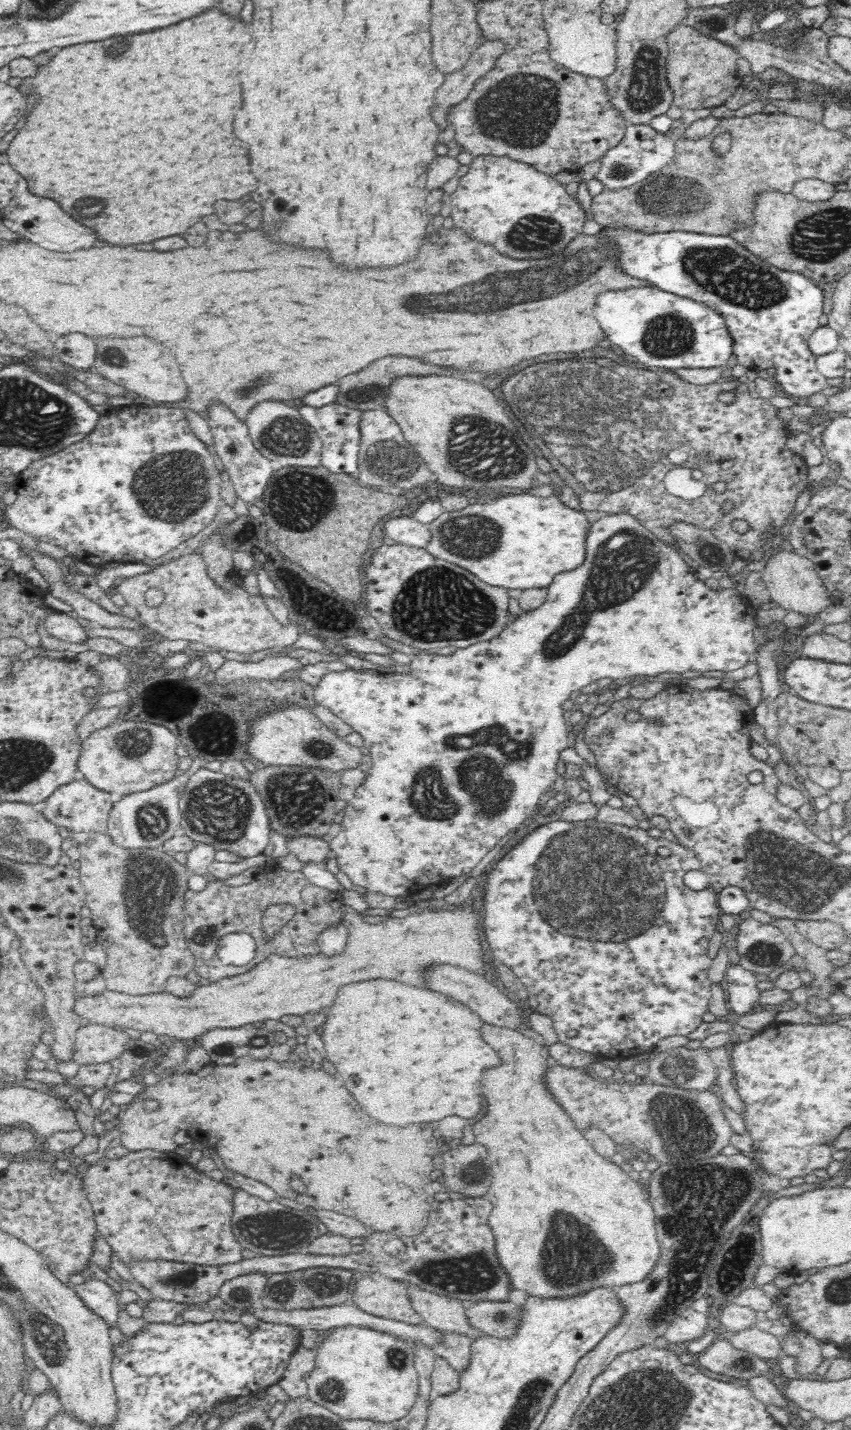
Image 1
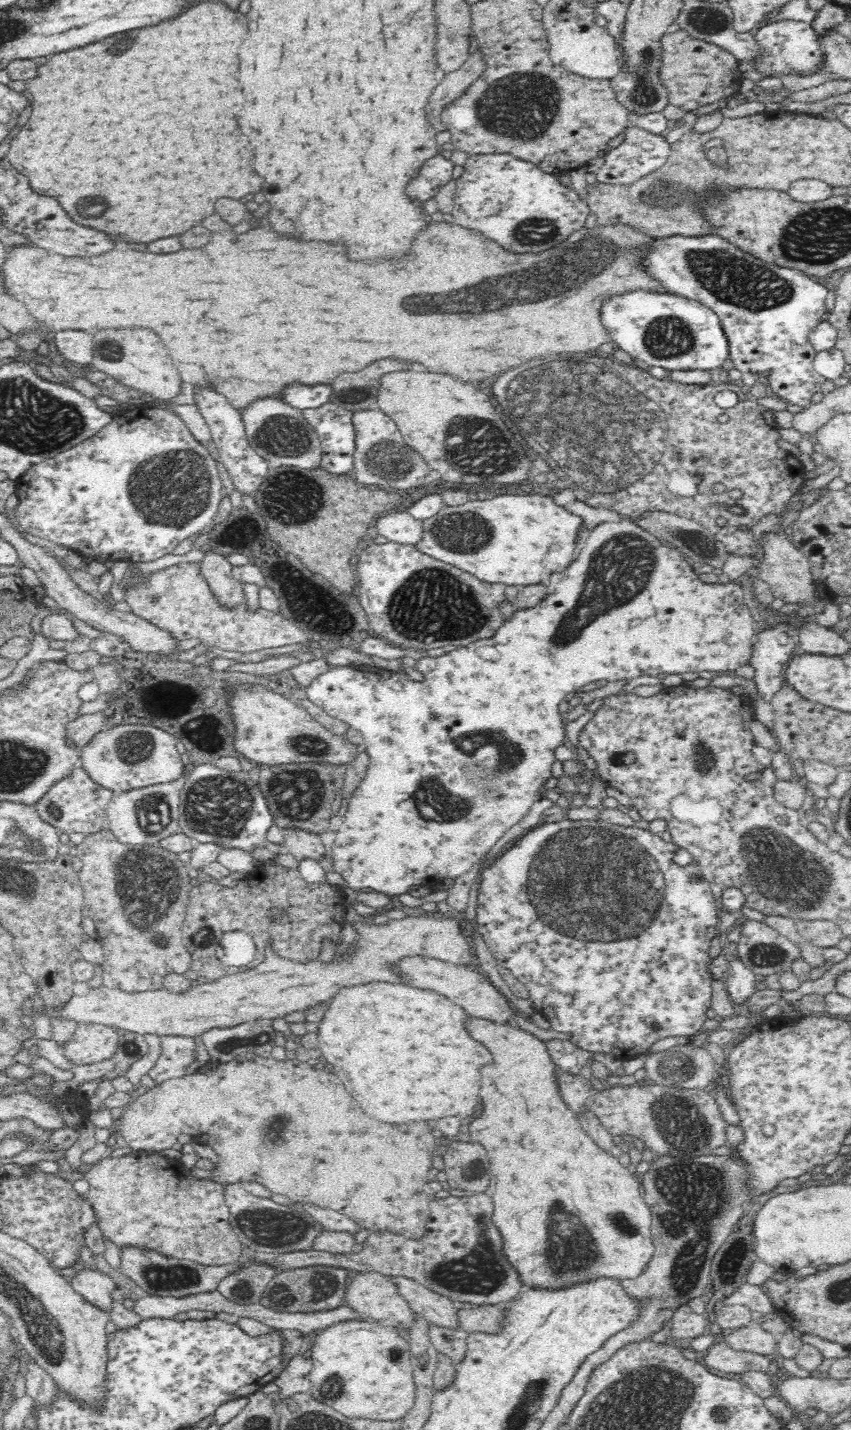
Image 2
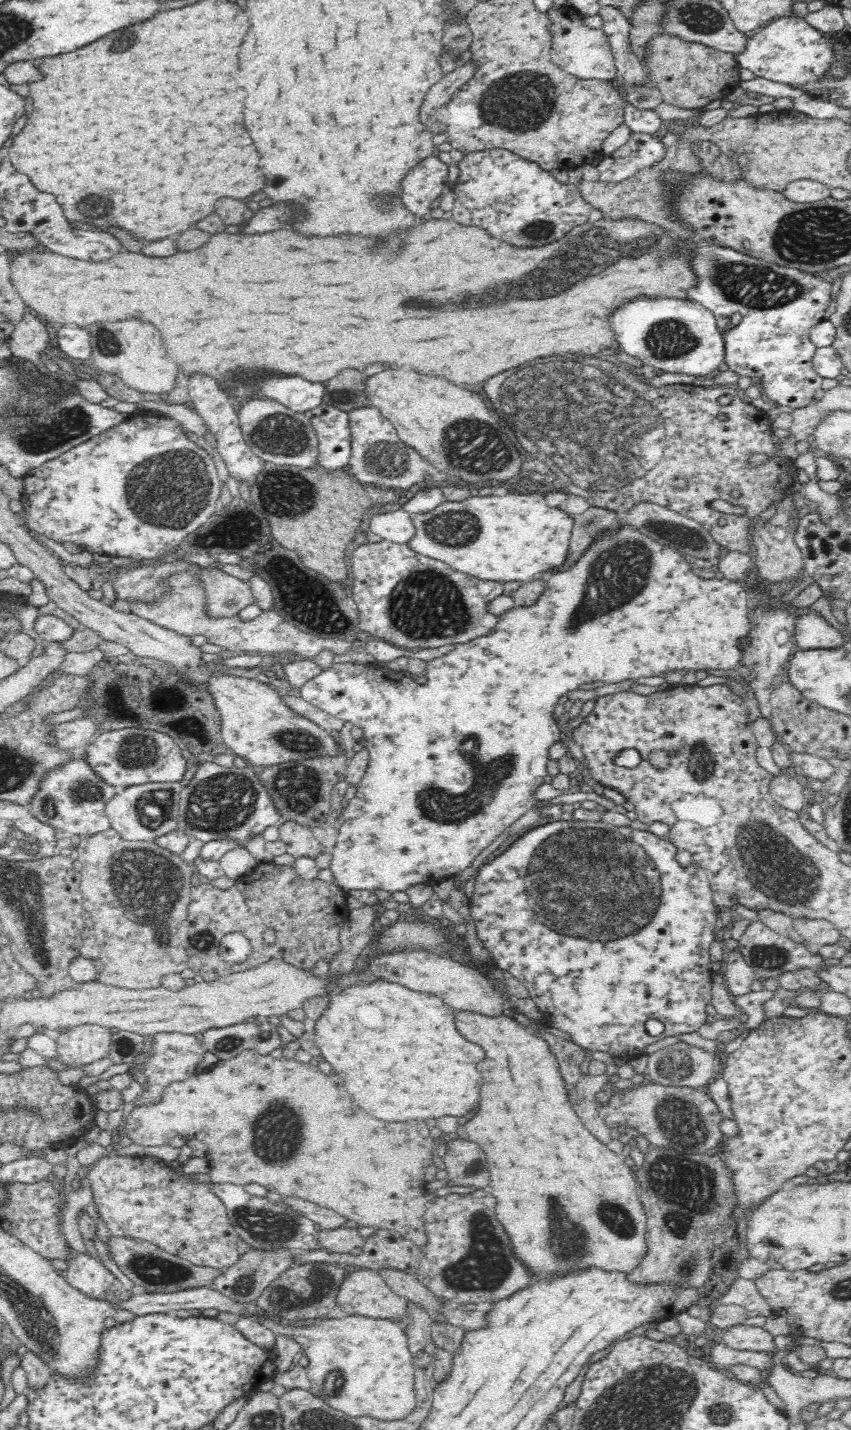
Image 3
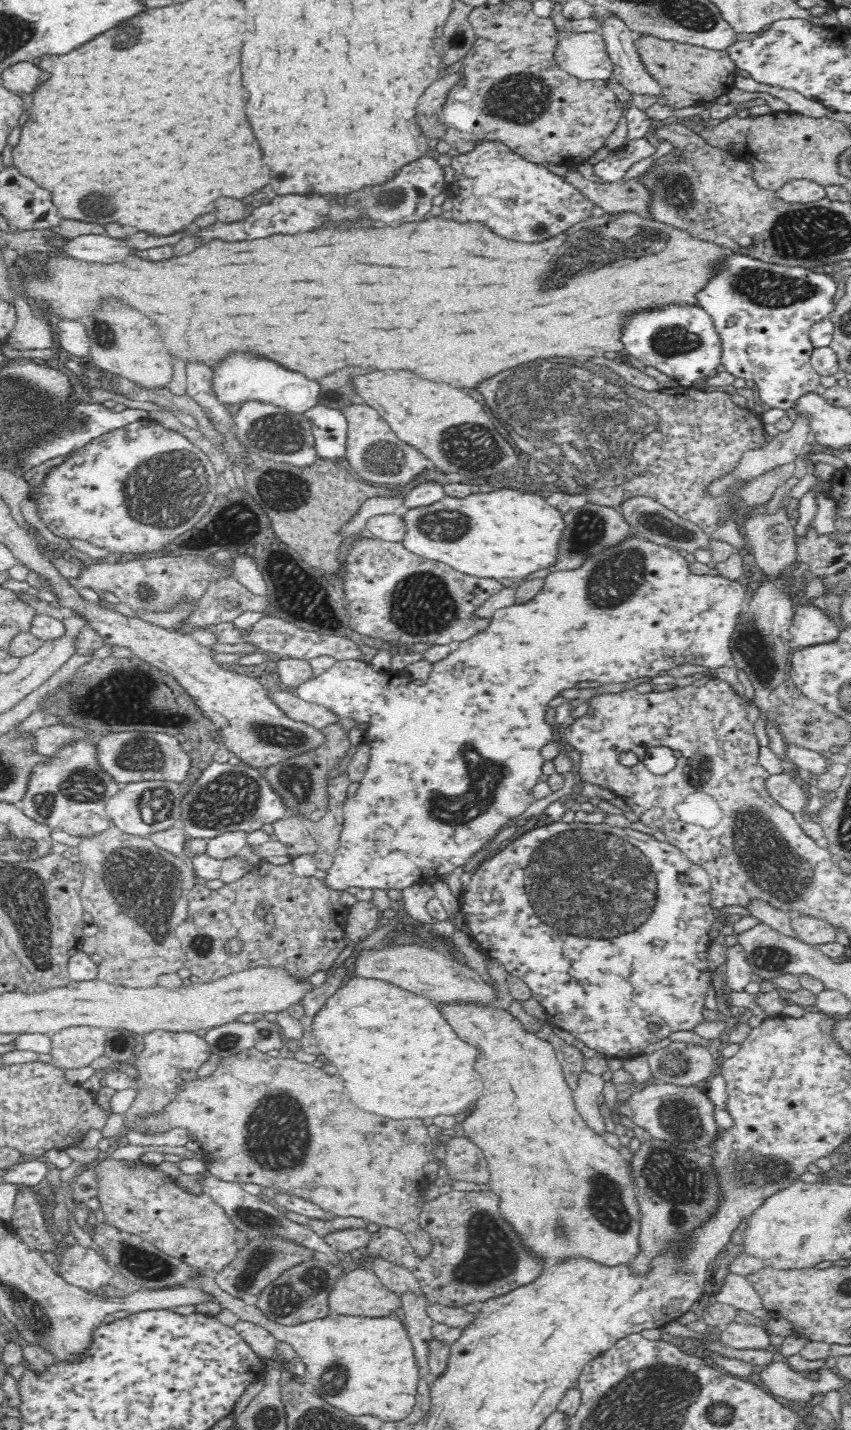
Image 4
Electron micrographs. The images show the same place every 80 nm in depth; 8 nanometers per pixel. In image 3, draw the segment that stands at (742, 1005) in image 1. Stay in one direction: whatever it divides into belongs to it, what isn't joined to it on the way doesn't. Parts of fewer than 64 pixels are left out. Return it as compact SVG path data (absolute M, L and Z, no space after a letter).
M737 949L726 951L723 975L727 990L732 993L732 997L744 996L752 992L750 986L759 978L751 966L745 963L743 954Z

